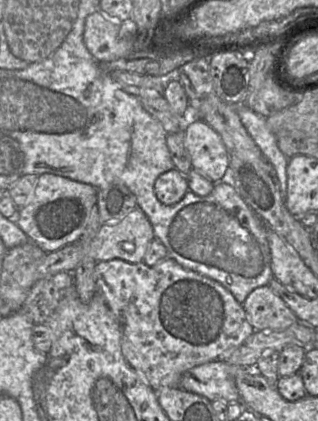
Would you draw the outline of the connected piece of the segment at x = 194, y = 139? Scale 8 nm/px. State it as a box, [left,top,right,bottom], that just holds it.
[184,119,230,183]

